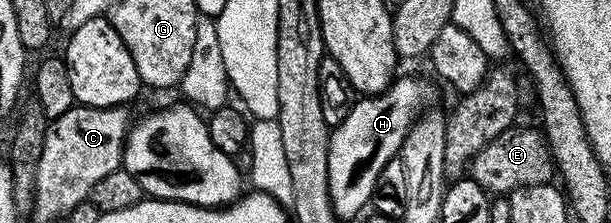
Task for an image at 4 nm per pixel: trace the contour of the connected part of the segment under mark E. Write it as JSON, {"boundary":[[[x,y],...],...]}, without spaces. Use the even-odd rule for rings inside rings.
{"boundary":[[[512,125],[509,130],[502,132],[486,148],[482,148],[468,163],[467,173],[480,187],[492,196],[508,196],[521,186],[543,186],[551,183],[554,178],[554,163],[552,152],[548,149],[547,141],[539,129]]]}

